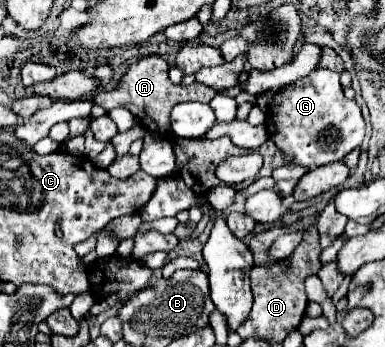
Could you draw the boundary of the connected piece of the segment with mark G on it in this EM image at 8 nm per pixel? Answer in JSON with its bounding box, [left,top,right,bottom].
[265,68,365,168]

